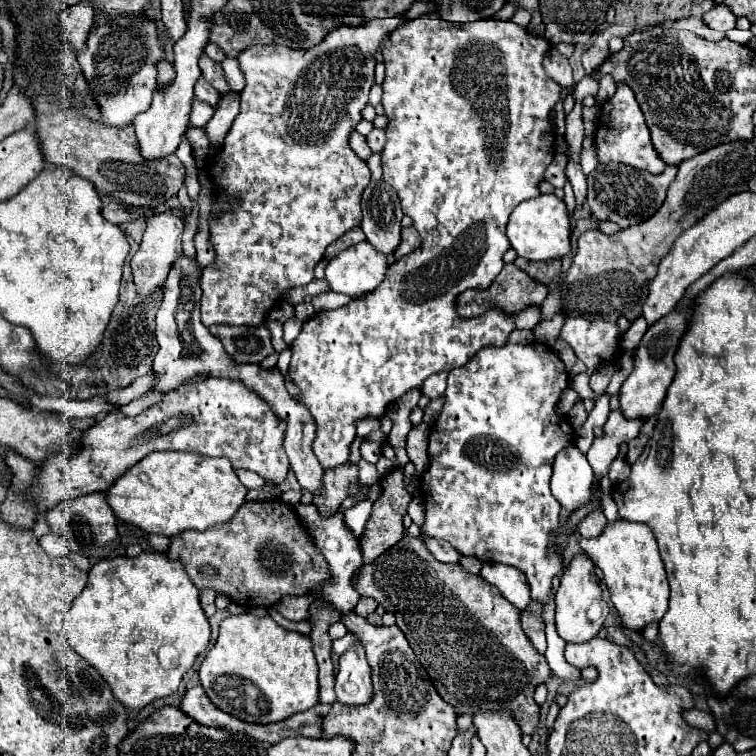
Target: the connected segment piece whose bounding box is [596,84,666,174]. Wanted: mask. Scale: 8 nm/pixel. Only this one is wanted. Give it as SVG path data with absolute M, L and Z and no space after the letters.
M618 84L616 94L602 106L602 116L600 116L600 126L596 132L596 152L600 162L620 162L628 164L638 170L648 170L652 174L662 174L666 164L654 152L652 140L650 140L650 130L644 122L644 114L634 98L634 92L626 84Z

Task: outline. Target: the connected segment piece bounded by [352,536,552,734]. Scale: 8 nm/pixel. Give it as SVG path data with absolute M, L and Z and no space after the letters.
M404 536L398 546L378 556L378 560L364 564L352 578L352 586L360 596L372 596L396 616L396 626L404 632L442 700L446 700L456 714L474 716L484 710L504 708L514 716L522 734L534 732L540 716L540 706L534 702L534 690L538 684L550 680L552 672L544 654L540 654L522 632L520 610L510 604L498 588L488 584L484 578L462 570L458 564L438 562L420 538L408 536Z

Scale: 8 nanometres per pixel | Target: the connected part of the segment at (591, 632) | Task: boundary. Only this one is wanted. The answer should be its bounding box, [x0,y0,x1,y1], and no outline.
[554,552,608,642]

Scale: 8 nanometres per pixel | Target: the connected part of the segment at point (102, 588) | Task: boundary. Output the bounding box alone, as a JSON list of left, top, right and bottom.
[64,552,210,712]

